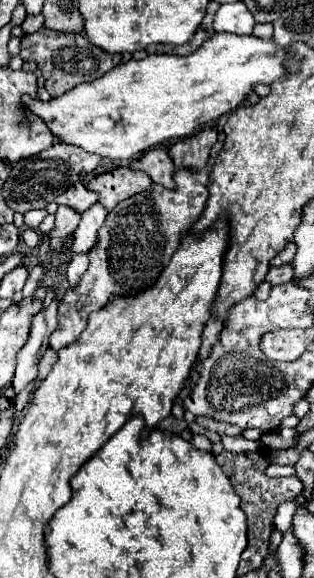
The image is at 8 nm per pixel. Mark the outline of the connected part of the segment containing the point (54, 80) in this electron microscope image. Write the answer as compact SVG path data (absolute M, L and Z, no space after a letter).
M41 28L33 34L23 36L19 56L25 60L37 62L37 66L45 78L45 88L53 98L61 96L63 92L75 88L83 82L93 82L93 80L105 76L121 60L121 54L109 54L109 52L89 44L89 40L81 34L61 34L61 32L53 32L47 28Z

